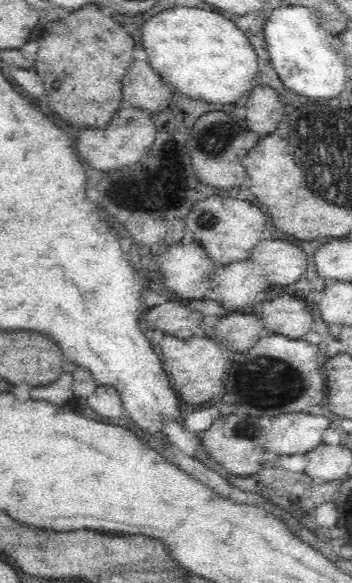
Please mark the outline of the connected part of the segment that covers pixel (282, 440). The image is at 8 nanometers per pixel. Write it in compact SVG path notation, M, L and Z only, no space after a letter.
M287 412L271 418L271 427L265 430L266 450L275 454L302 454L321 444L323 433L331 426L325 414L311 415L305 412Z

